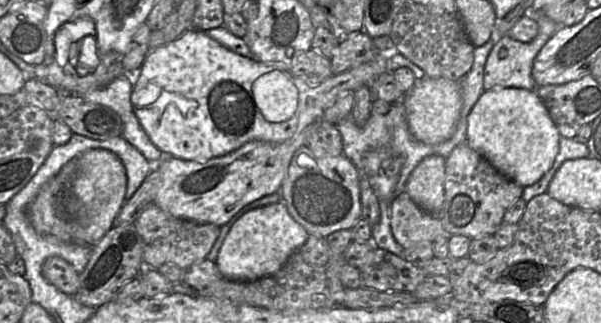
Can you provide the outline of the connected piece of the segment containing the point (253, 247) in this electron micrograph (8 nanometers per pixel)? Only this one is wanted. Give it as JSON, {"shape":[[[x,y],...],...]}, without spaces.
{"shape":[[[282,202],[251,209],[232,225],[215,260],[220,272],[226,279],[253,281],[277,273],[288,258],[307,240],[309,233],[289,213]]]}

